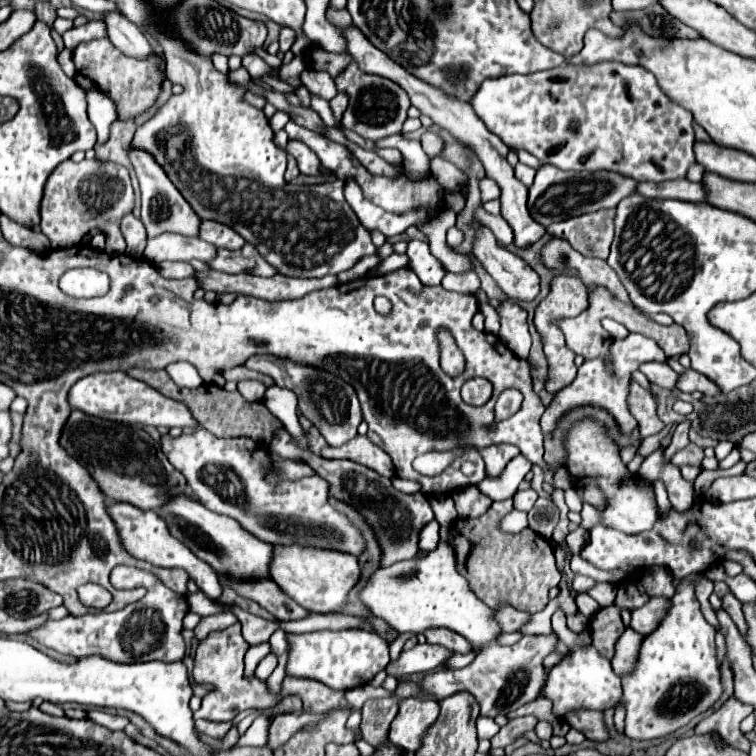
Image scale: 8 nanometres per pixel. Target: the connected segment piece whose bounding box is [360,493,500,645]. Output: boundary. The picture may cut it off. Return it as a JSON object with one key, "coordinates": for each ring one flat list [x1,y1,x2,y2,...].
{"coordinates":[[434,493,434,497,428,501,432,505,434,519,440,523,438,549,422,559,398,561,390,567,376,569,360,589,360,601,372,615,384,619,400,633,424,633,430,627,448,627,476,645,494,643,494,639,500,635,500,627,494,621,494,611,474,597,466,585,466,579,458,573,458,569,454,569,454,549,446,545,450,521,458,521,452,495]]}

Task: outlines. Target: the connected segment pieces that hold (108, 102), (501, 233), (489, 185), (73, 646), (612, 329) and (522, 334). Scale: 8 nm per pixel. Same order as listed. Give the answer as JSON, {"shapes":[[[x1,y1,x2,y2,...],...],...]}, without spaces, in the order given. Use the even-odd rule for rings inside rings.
{"shapes":[[[88,89,88,117,98,131,98,143,106,143,110,137,110,125,118,119,116,103,102,91]],[[480,205,480,207,476,207,474,217,476,217,482,225,486,225,486,227,492,229,492,233,496,235,496,239,498,239,500,245,506,247,506,245,512,243,512,239,514,239,512,229,510,229,510,225,508,225,500,215,490,215,490,213,486,213,486,211,482,209,482,205]],[[482,177,478,185,480,185,482,203,486,203,486,201,490,201,490,199,498,199,500,189,498,189,498,183,496,183,494,179,490,179,490,177]],[[126,565,116,567,112,571,110,579,112,579,112,585,146,587,148,593,140,601,124,607,122,611,114,611,114,613,98,611,98,613,86,613,82,617,68,615,60,621,46,621,46,625,40,625,38,629,32,629,26,635,30,635,32,639,40,641,42,645,46,645,50,649,56,649,58,653,72,655,76,659,82,659,82,657,88,657,88,655,100,655,100,657,106,657,106,659,118,661,118,663,136,663,136,661,154,661,154,659,164,661,164,663,180,661,184,657,184,651,186,651,186,645,182,641,182,619,188,613,186,597,170,591,168,587,164,587,152,573,146,573,146,571,140,571,140,569,134,569,134,567,126,567]],[[604,319,602,321,602,327,614,337,614,339,622,339,628,335,628,329,624,325,620,325,618,321,612,321,612,319]],[[502,301,496,309,500,315,500,339,506,343,506,347,520,359,528,357,530,349,530,333,526,323,526,311,518,307,514,301]]]}

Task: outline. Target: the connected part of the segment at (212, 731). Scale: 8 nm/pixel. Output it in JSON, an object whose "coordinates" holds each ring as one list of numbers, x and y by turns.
{"coordinates":[[204,719,196,721,196,731,204,733,204,735,208,735,212,739,222,739,228,733,230,727,232,727,230,721,228,723,210,723,210,721,204,721]]}

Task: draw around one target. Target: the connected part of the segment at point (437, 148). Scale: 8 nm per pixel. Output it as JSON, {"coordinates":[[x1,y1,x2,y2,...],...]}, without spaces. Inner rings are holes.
{"coordinates":[[426,131,422,135,422,147,424,147,424,151,426,151,428,157,436,157,442,151,442,139,438,135]]}

